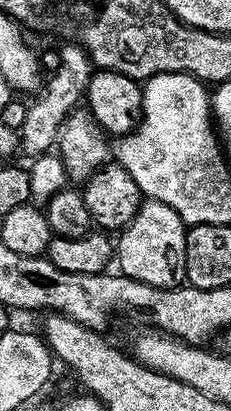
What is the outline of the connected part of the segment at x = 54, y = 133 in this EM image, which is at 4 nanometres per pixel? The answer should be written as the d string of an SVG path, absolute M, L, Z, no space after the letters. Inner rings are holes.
M71 44L60 49L58 71L47 78L45 89L38 95L41 96L28 105L23 127L18 130L21 150L30 155L29 157L43 156L57 144L65 118L83 100L85 87L89 85L89 79L94 72L94 66L88 54L80 48L79 44Z

